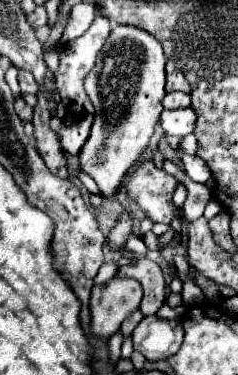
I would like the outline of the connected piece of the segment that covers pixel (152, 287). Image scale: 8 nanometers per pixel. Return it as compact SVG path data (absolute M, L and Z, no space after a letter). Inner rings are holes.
M138 258L130 264L120 266L118 276L122 274L122 278L136 278L142 282L144 288L144 298L140 304L140 310L144 316L152 316L156 314L156 310L164 304L166 300L166 292L164 292L164 276L162 270L156 262L148 260L148 258Z

